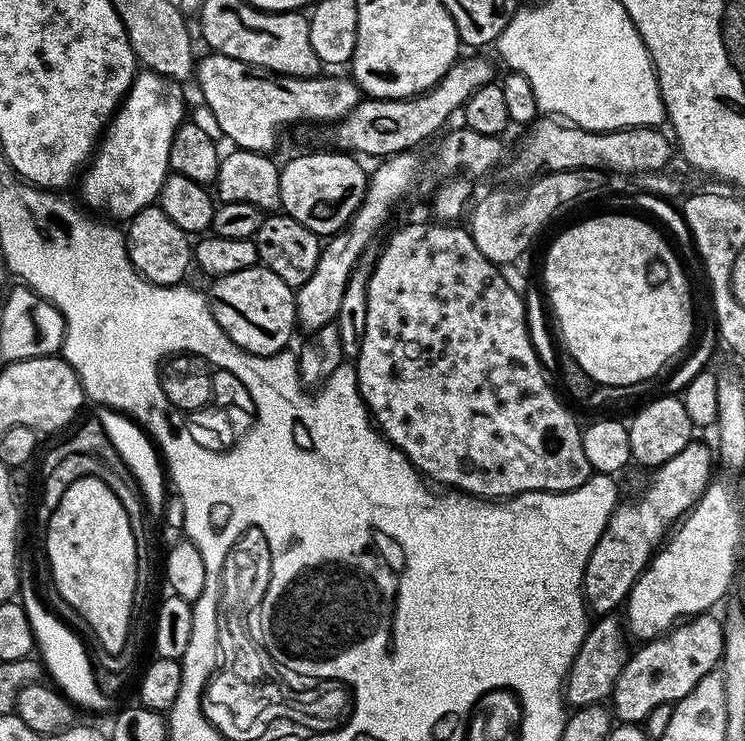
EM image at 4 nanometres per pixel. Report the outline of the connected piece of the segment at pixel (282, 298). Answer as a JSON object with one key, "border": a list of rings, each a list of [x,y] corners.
{"border":[[[257,266],[238,270],[234,274],[217,276],[211,281],[212,313],[222,330],[242,350],[251,356],[272,356],[289,347],[292,331],[297,331],[296,293],[278,274]]]}

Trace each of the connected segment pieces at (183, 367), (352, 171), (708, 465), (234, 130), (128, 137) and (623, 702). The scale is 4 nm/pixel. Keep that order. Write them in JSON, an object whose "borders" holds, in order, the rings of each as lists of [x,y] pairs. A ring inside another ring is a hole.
{"borders":[[[[168,348],[168,352],[160,352],[156,356],[156,388],[160,388],[160,396],[164,396],[164,404],[168,404],[168,412],[180,420],[184,427],[184,432],[188,432],[190,437],[190,414],[194,408],[200,410],[228,410],[234,418],[236,424],[246,430],[246,428],[258,428],[260,425],[260,404],[256,404],[258,412],[250,412],[248,406],[240,404],[224,404],[218,400],[218,384],[216,376],[218,372],[206,372],[206,366],[198,358],[200,354],[192,352],[192,348]]],[[[343,150],[331,151],[296,156],[280,170],[280,208],[321,238],[333,236],[347,226],[368,189],[369,173],[366,168],[364,172],[361,161]]],[[[699,442],[687,444],[681,452],[674,454],[674,458],[670,458],[670,462],[661,464],[651,473],[652,481],[637,500],[617,503],[612,517],[606,522],[606,530],[602,530],[602,538],[598,538],[582,569],[584,603],[589,613],[597,617],[607,616],[627,601],[628,591],[644,573],[660,545],[713,483],[712,460],[714,464],[713,449],[711,452]]],[[[209,51],[208,56],[202,55],[195,61],[194,83],[200,87],[200,96],[203,107],[209,108],[218,118],[220,136],[223,139],[233,140],[237,149],[245,152],[271,153],[276,139],[280,136],[283,128],[291,124],[325,124],[348,116],[354,110],[356,104],[360,103],[362,93],[356,87],[356,81],[344,76],[282,76],[278,72],[271,72],[268,68],[260,68],[257,64],[247,64],[238,58],[230,58],[221,52]]],[[[137,71],[136,76],[132,79],[132,85],[128,88],[128,93],[120,101],[119,108],[116,109],[116,115],[108,121],[108,127],[104,129],[94,155],[89,159],[79,177],[80,196],[84,199],[82,204],[85,209],[112,222],[127,222],[159,197],[162,182],[170,175],[168,166],[170,142],[186,120],[183,90],[184,88],[179,83],[160,76],[156,72]]],[[[701,614],[691,617],[687,622],[677,623],[667,634],[657,635],[655,640],[649,640],[639,645],[640,649],[633,651],[628,657],[622,674],[618,674],[618,682],[610,697],[610,708],[617,721],[626,724],[640,724],[659,704],[675,705],[677,700],[686,698],[706,674],[717,671],[724,654],[724,626],[712,614]]]]}

